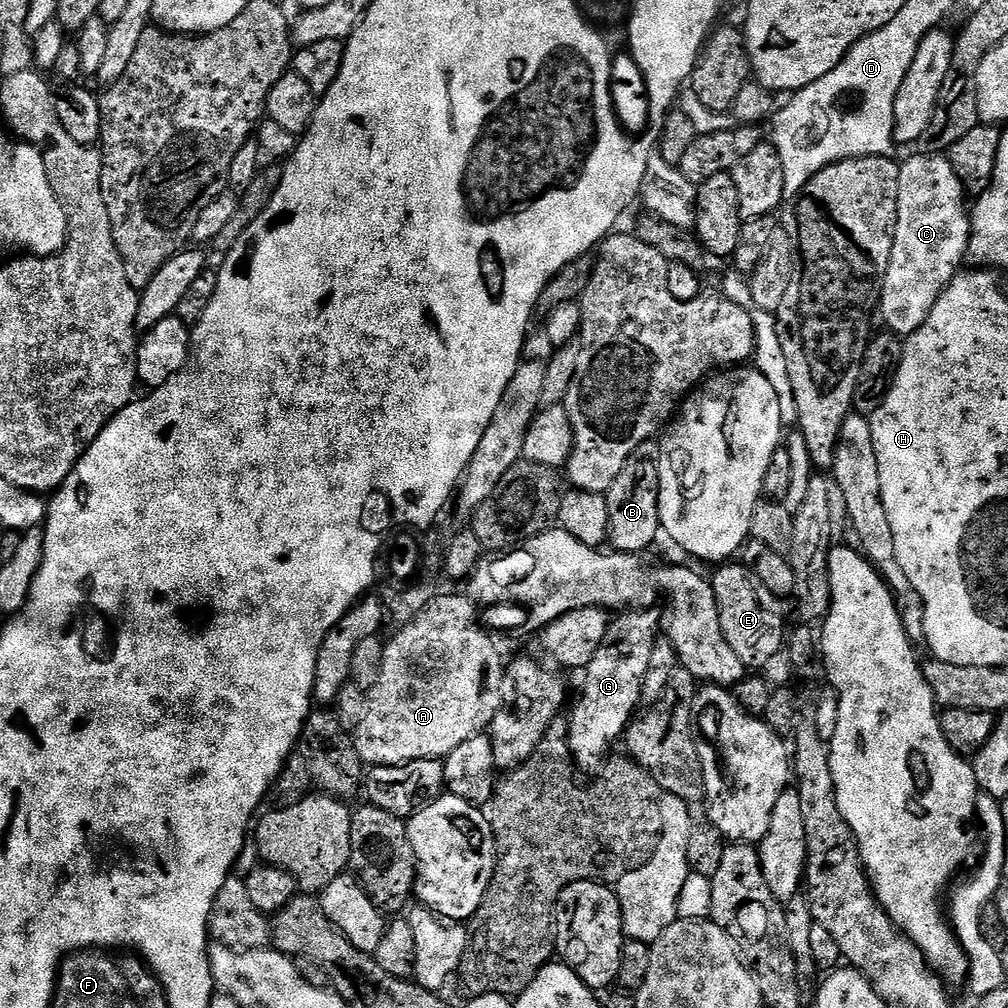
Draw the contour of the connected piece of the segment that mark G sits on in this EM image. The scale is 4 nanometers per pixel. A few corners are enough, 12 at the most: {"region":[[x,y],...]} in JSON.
{"region":[[659,607],[624,610],[582,669],[568,745],[581,773],[641,707]]}

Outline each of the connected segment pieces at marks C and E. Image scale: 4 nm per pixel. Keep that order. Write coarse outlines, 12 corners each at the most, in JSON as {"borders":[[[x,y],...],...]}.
{"borders":[[[947,155],[900,164],[878,312],[907,338],[972,233]],[[743,562],[710,579],[718,622],[745,669],[786,644],[781,597]]]}

